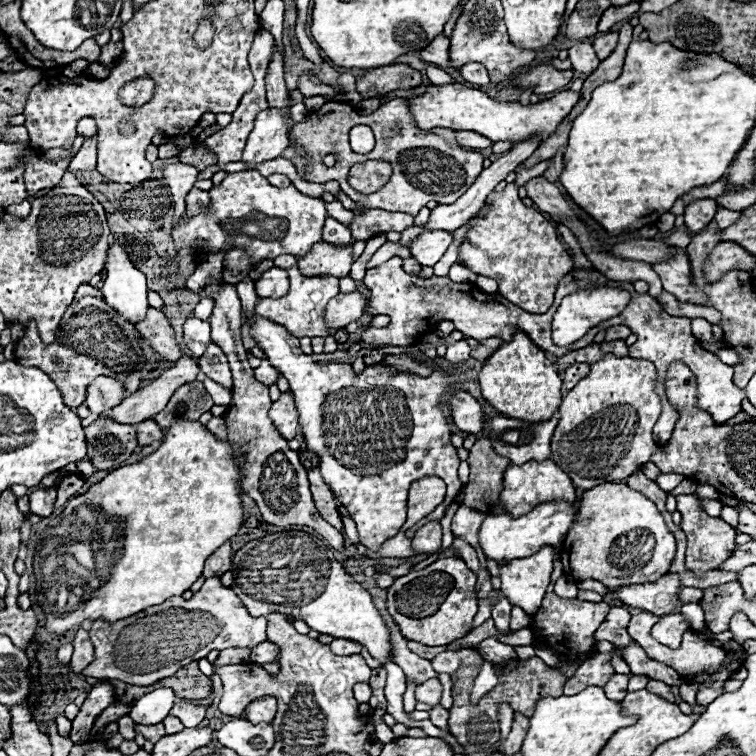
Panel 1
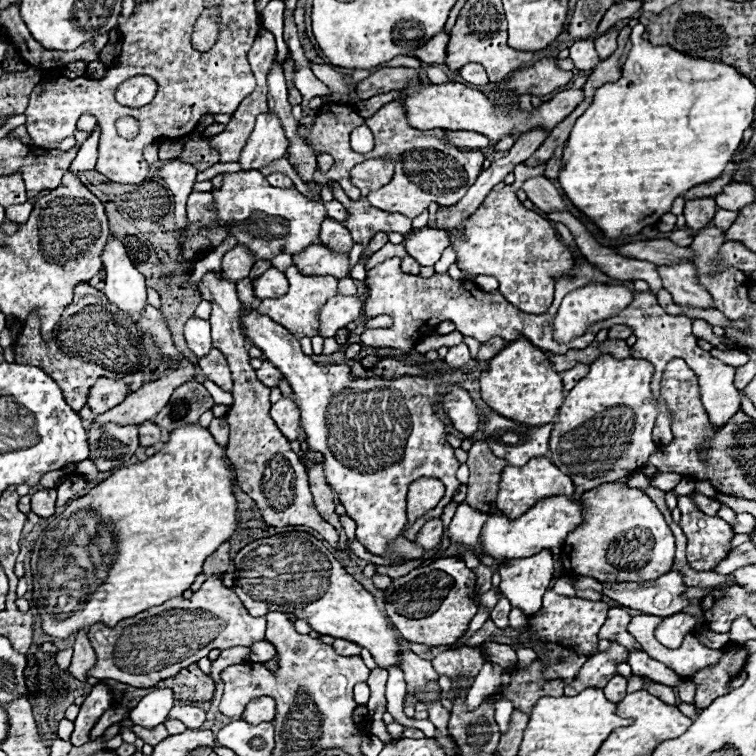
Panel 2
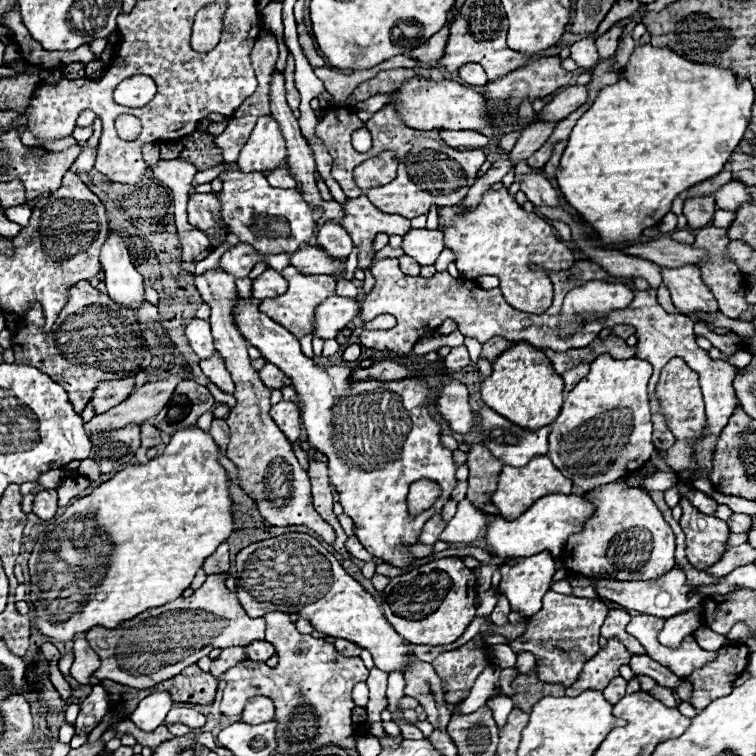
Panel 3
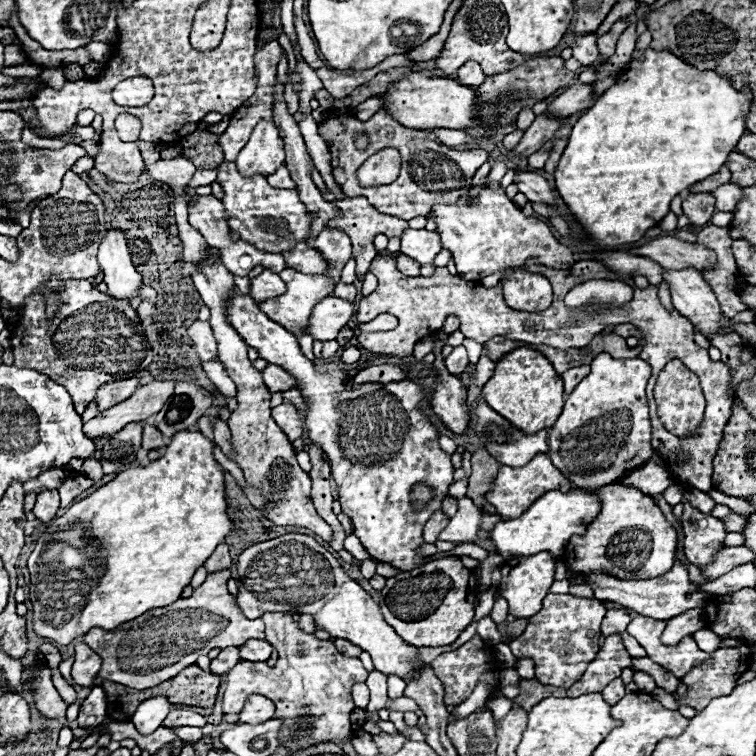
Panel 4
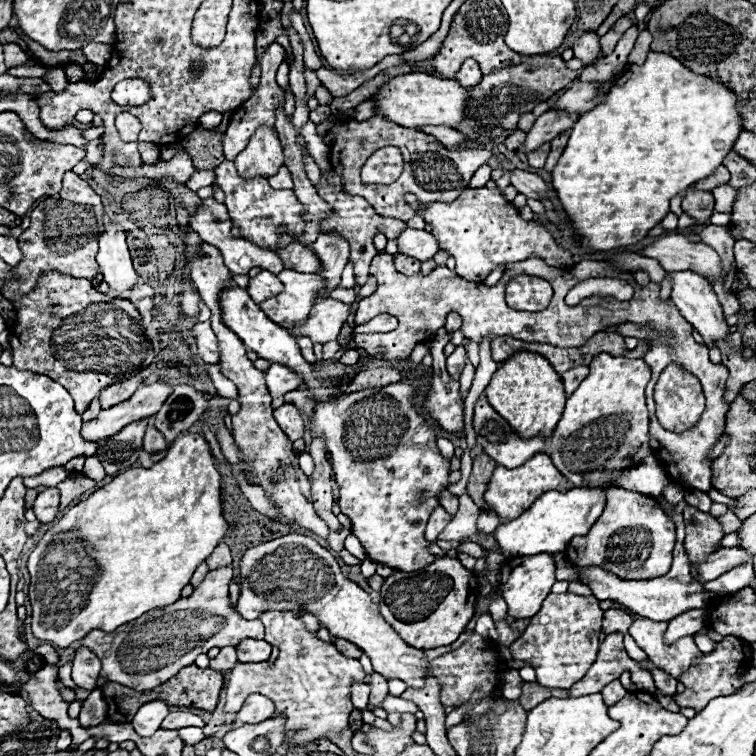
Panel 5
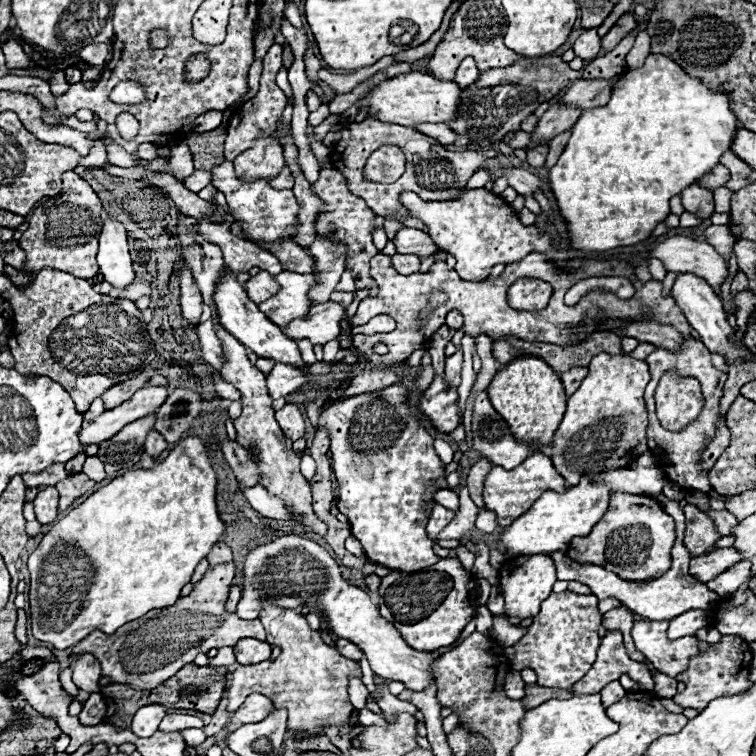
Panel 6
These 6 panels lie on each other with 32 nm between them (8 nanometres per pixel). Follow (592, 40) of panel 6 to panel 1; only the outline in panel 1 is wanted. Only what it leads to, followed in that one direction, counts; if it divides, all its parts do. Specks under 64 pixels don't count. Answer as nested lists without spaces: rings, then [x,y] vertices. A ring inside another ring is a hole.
[[[576,42],[570,48],[570,60],[574,64],[574,70],[578,70],[584,76],[592,74],[600,62],[600,58],[596,56],[596,52],[592,48],[592,42]]]

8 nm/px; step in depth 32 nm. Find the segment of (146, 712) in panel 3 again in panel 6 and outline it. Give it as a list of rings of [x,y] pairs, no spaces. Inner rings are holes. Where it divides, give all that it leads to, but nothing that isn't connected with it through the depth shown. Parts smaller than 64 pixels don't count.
[[[150,704],[150,706],[142,706],[136,714],[134,714],[134,720],[132,720],[132,726],[130,730],[140,736],[140,738],[146,738],[150,734],[154,734],[158,730],[158,724],[162,722],[162,718],[166,716],[166,708],[160,706],[160,704]]]

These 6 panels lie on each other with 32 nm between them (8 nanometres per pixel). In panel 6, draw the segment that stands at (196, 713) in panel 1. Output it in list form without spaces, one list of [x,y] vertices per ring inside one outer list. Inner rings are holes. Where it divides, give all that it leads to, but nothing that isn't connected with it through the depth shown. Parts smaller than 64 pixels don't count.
[[[174,712],[174,714],[166,714],[166,718],[160,722],[158,730],[168,734],[168,732],[182,732],[182,730],[188,730],[188,728],[204,728],[204,722],[196,716]]]

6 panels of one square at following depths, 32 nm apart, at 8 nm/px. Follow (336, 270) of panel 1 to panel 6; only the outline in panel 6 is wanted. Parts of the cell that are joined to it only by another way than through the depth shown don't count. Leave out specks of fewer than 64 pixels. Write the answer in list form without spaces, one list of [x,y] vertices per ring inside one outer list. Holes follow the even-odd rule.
[[[274,242],[270,246],[262,246],[264,250],[270,250],[270,254],[278,256],[278,260],[282,262],[282,268],[286,272],[314,272],[314,260],[308,254],[308,250],[300,248],[294,242]]]

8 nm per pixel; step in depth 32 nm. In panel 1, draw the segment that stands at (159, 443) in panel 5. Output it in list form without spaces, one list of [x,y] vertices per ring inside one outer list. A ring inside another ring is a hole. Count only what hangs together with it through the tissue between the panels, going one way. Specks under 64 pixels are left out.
[[[146,420],[146,422],[136,424],[136,432],[138,432],[138,444],[140,446],[148,446],[148,444],[162,438],[162,430],[158,428],[158,424],[154,420]]]

